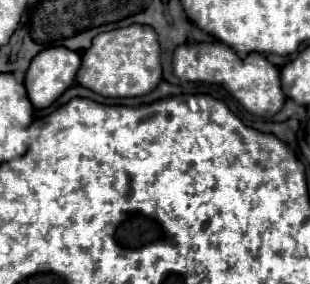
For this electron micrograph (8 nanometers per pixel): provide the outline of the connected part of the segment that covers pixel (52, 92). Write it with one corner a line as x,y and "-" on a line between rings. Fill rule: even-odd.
65,47
43,49
29,65
25,75
25,87
29,99
37,109
49,107
65,89
75,81
75,73
81,65
77,51

